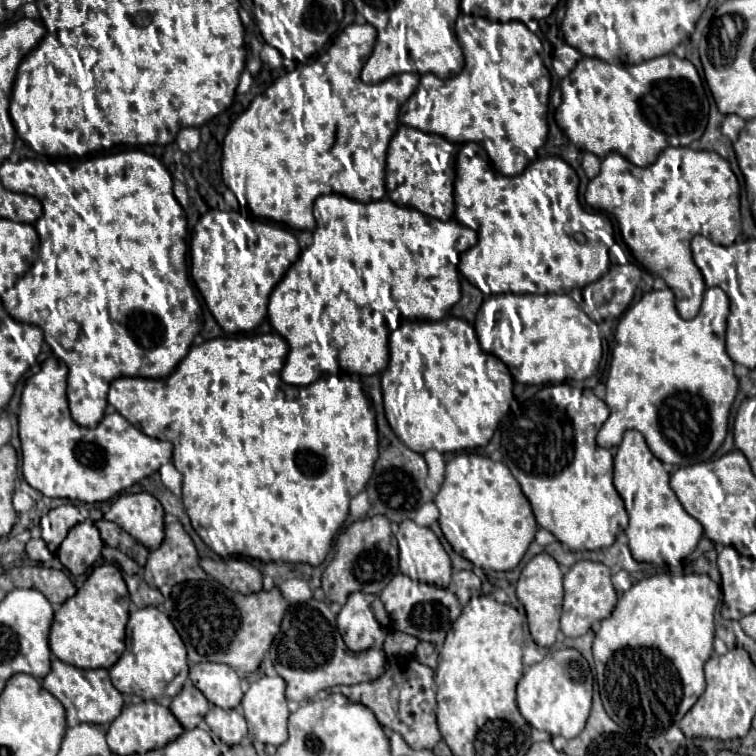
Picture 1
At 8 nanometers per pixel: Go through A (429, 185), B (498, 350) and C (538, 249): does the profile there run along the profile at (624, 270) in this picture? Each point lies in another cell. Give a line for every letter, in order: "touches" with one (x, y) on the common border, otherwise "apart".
A: apart
B: touches (585, 313)
C: touches (606, 271)

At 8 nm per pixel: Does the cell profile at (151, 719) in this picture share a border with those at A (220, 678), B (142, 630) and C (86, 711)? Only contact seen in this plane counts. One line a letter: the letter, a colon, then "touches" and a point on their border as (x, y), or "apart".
A: apart
B: touches (150, 699)
C: touches (117, 716)

